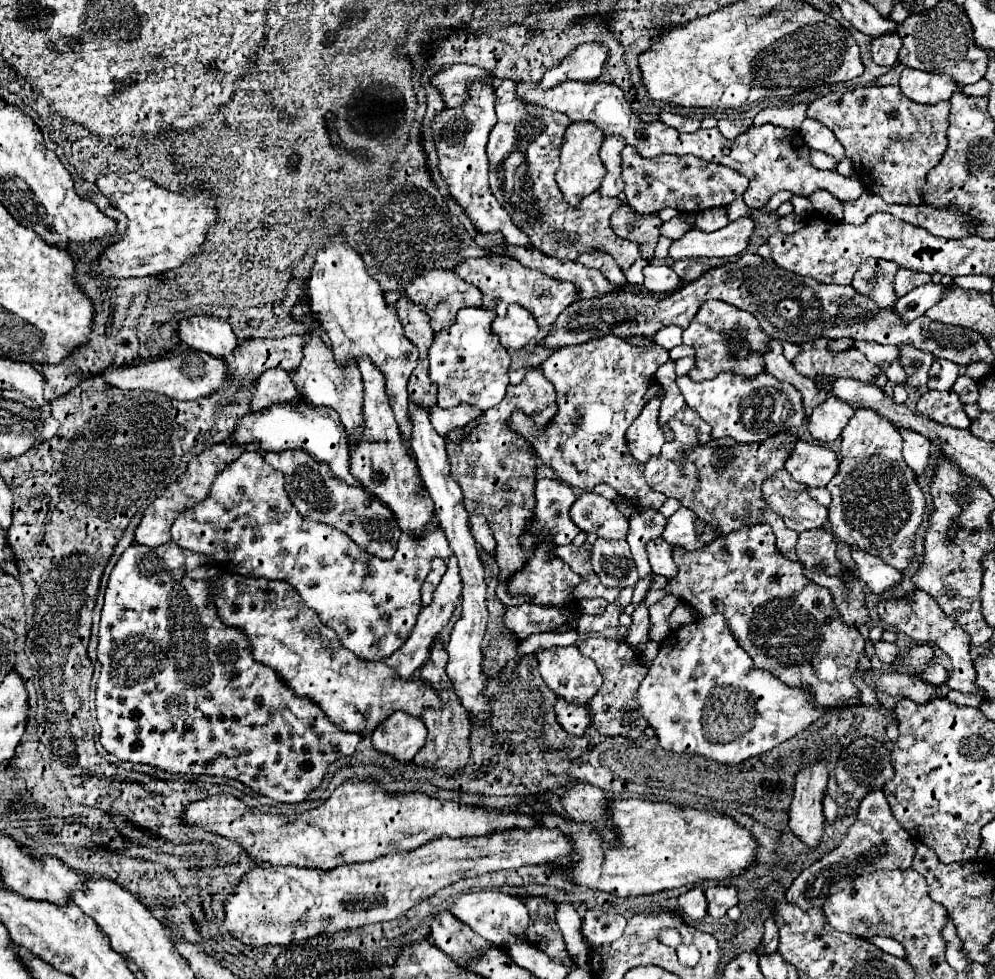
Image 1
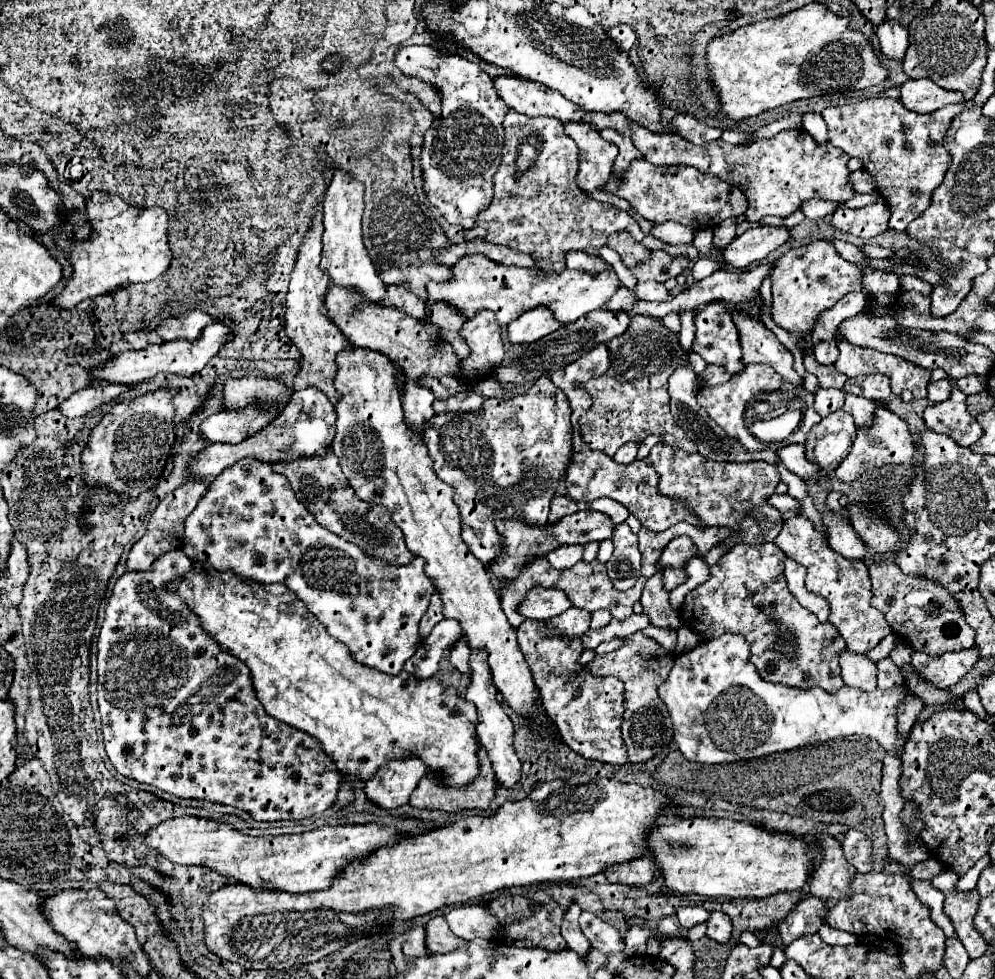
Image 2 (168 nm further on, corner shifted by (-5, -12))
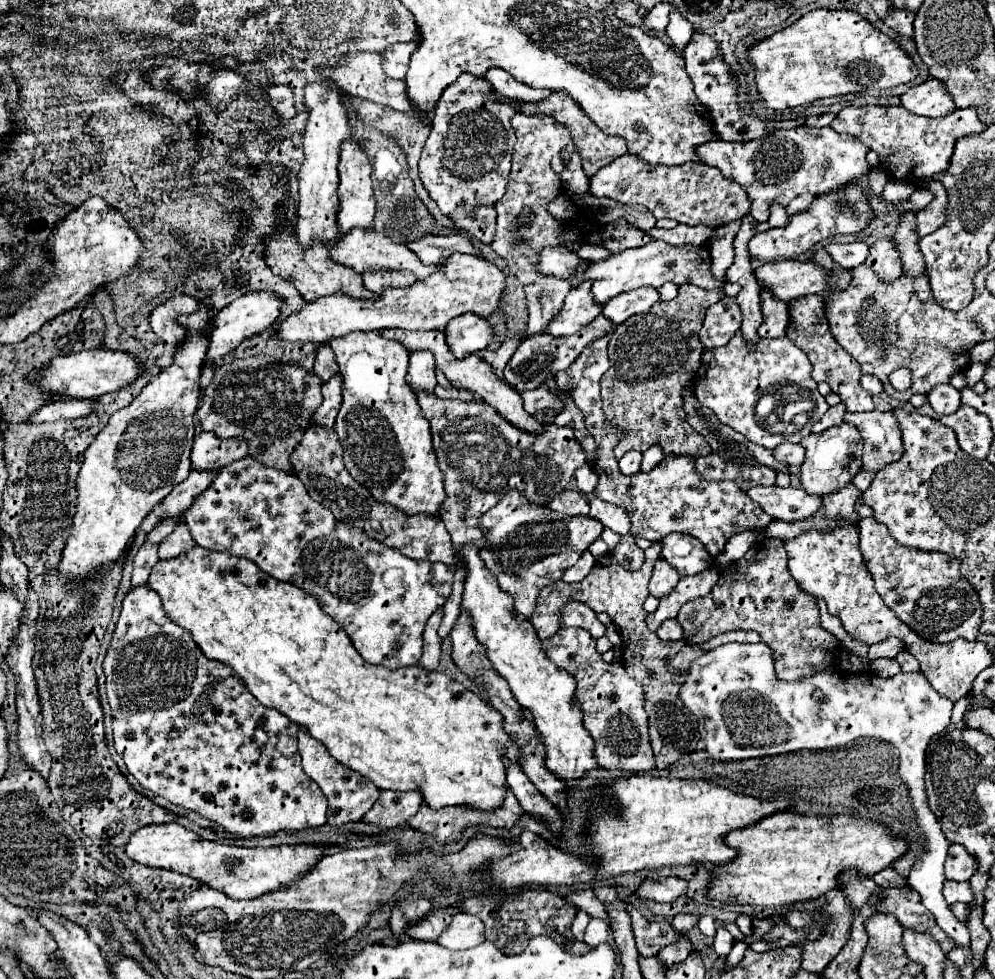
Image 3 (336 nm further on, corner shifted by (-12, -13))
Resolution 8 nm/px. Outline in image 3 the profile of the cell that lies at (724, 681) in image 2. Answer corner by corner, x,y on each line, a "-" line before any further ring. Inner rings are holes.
728,643
704,653
692,663
680,697
700,719
698,731
704,747
716,761
784,755
802,749
830,751
856,739
882,739
894,745
902,759
900,777
908,785
918,829
926,839
922,857
912,867
908,883
920,893
924,907
936,917
936,923
956,941
956,945
970,947
968,927
956,919
942,895
948,843
940,831
938,819
928,809
924,791
924,755
928,743
948,729
954,703
934,691
920,671
900,671
888,679
864,671
848,675
848,679
840,673
814,673
798,681
778,681
772,651
766,643
-
814,689
820,689
828,701
812,701

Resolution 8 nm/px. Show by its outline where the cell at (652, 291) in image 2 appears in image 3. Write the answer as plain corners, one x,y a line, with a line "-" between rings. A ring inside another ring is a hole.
654,287
624,291
622,295
616,295
614,299
610,299
610,303
604,305
602,315
610,319
614,325
620,325
622,321
626,321
636,313
646,313
658,299
660,295

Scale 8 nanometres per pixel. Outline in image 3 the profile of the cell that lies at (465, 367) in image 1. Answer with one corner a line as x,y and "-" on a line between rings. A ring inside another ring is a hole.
466,313
458,319
452,319
446,327
446,343
452,349
454,355
470,355
486,349
486,345
492,341
494,333
492,327
486,323
486,319

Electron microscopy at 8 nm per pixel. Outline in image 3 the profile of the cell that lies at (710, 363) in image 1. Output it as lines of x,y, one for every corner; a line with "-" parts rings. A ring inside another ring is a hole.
724,297
706,311
704,325
700,331
702,345
706,349
726,345
742,325
742,311
732,297

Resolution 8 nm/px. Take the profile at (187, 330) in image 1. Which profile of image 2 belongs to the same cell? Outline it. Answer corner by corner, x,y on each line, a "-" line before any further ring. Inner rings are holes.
183,314
179,318
169,318
165,320
159,328
157,328
157,334
163,338
163,340
177,340
177,338
183,338
183,340
195,340
199,338
199,334
211,326
211,322
215,322
215,318
211,318
209,314

